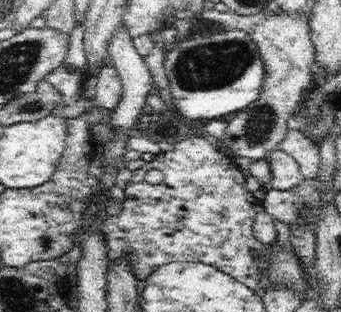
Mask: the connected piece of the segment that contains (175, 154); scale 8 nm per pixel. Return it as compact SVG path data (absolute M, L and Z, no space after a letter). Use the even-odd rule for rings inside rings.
M189 135L173 145L171 151L155 155L151 161L133 171L131 180L124 185L122 211L117 215L105 216L101 233L105 235L109 247L109 266L113 261L125 257L135 277L145 281L164 264L205 263L225 272L250 290L257 290L261 286L262 276L258 256L265 254L265 244L255 238L252 226L257 214L255 206L261 202L260 194L247 191L246 177L241 167L229 155L219 152L205 137ZM151 168L163 172L160 184L143 180L145 171Z

